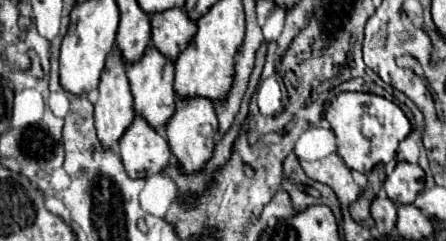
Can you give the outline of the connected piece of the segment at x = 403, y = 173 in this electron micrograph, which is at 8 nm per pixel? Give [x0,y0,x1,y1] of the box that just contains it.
[383,163,424,205]

